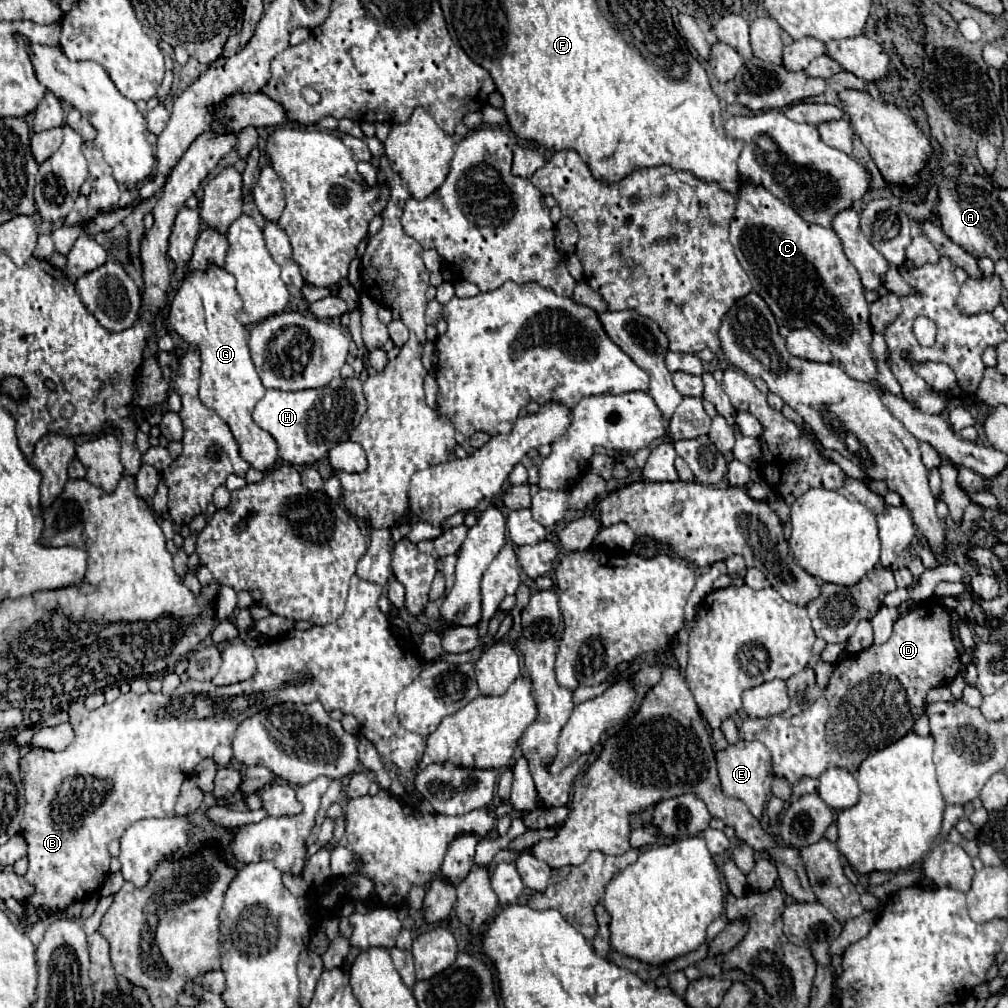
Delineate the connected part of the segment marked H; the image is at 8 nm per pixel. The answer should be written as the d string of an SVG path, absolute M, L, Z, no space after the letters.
M353 376L347 380L335 378L331 384L315 390L267 390L255 406L253 420L277 440L279 456L287 464L307 466L325 458L327 452L343 440L349 440L351 430L359 424L365 410L367 402L363 398L361 382L357 376Z

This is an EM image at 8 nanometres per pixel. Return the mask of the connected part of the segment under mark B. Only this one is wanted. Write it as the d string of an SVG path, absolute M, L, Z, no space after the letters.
M353 576L349 582L347 608L335 622L311 626L309 630L289 630L287 638L281 642L259 644L253 650L257 672L251 680L231 686L213 686L211 682L187 680L181 682L173 694L127 692L97 710L87 710L83 702L75 702L69 710L75 740L67 746L67 750L53 752L31 748L19 760L27 800L21 820L21 834L29 846L29 870L25 878L35 886L35 894L27 900L27 912L35 910L31 906L55 910L69 906L71 902L85 900L97 892L109 874L109 842L121 838L123 832L141 818L173 816L173 806L185 780L183 770L193 770L201 758L211 758L217 744L231 744L239 722L259 710L265 710L267 706L279 702L311 704L319 700L327 712L341 710L343 714L353 714L361 726L367 724L367 738L385 760L395 762L401 770L415 770L425 752L425 738L401 728L395 716L395 698L419 676L423 666L411 646L405 640L395 638L389 620L379 610L377 598L381 592L383 586Z

